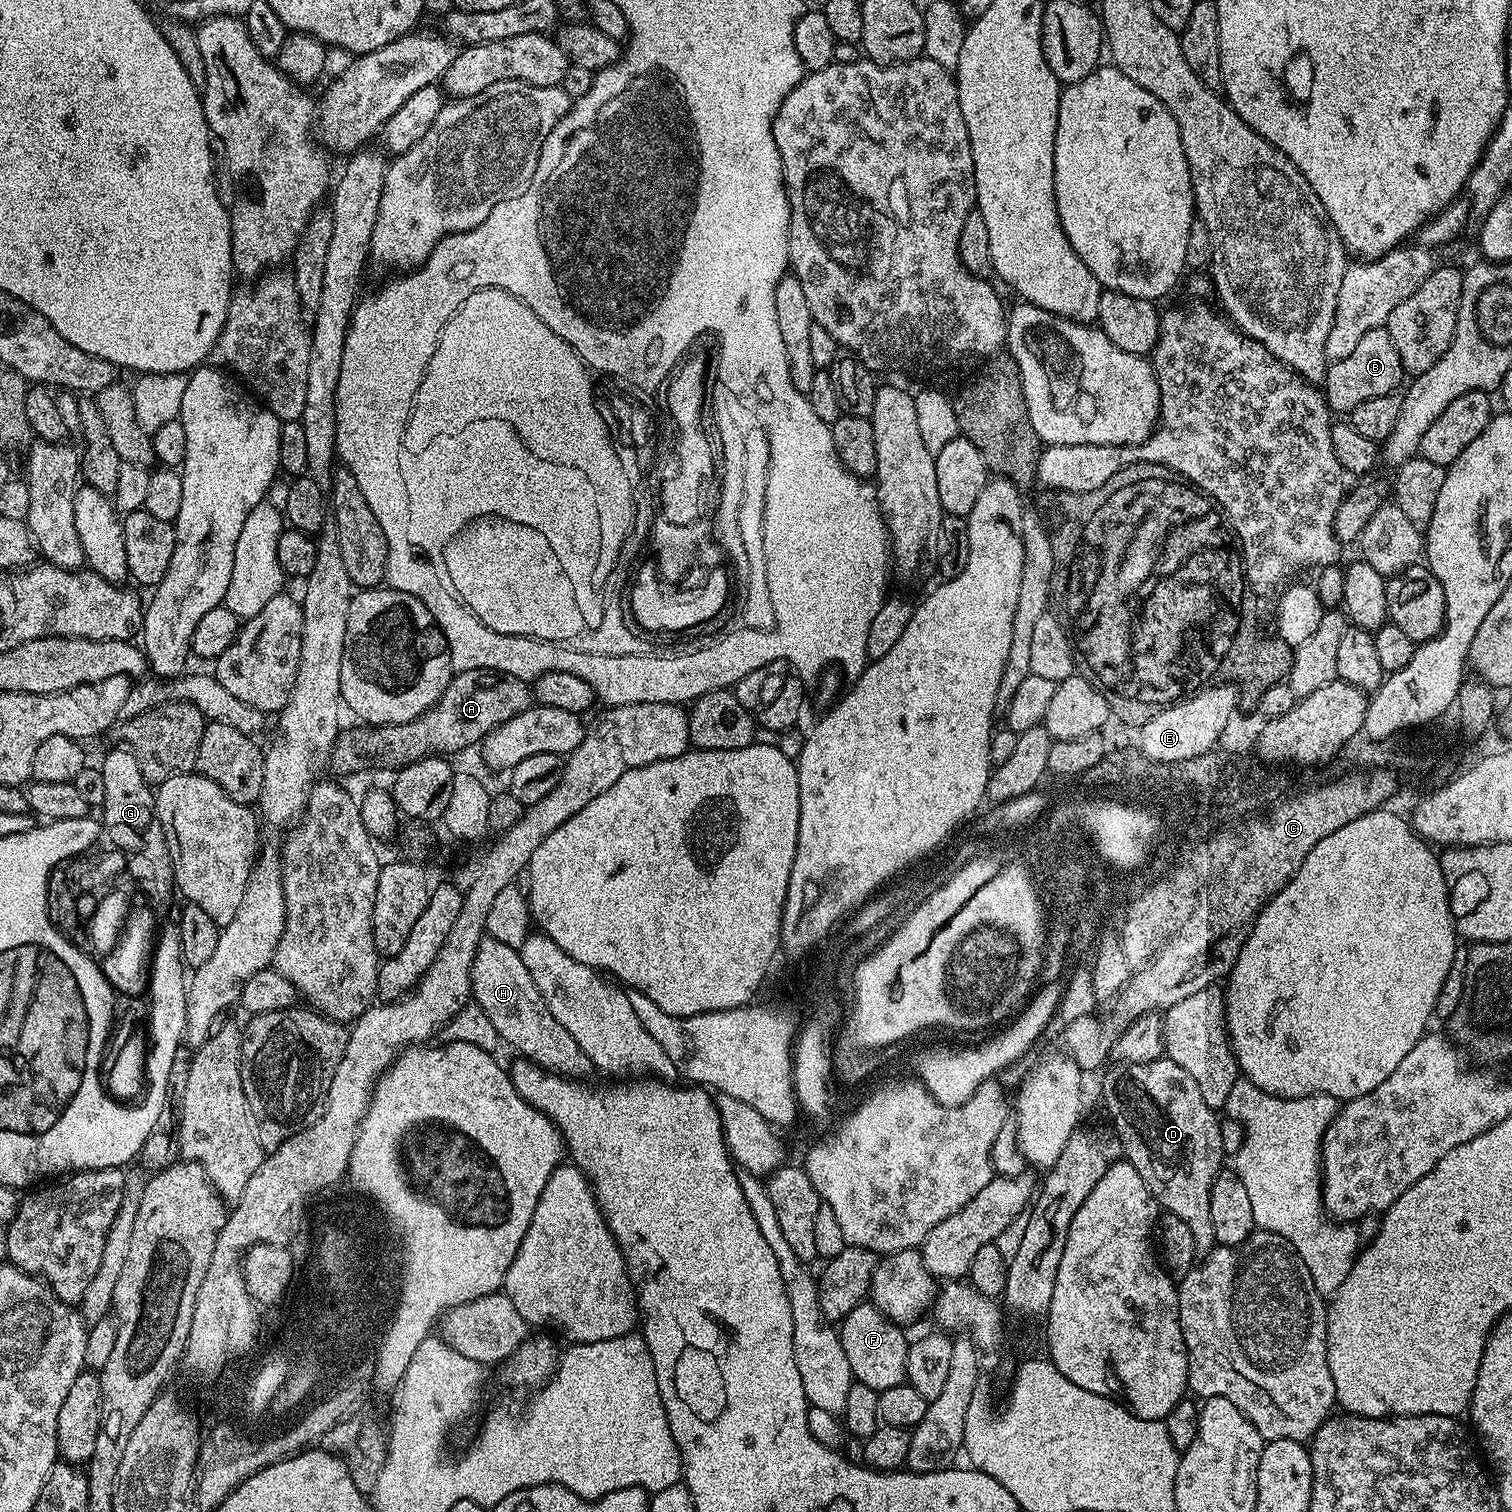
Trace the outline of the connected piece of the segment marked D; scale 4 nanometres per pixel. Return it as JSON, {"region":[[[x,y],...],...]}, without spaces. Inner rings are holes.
{"region":[[[1167,1058],[1145,1064],[1116,1064],[1104,1074],[1104,1104],[1112,1115],[1110,1124],[1120,1139],[1123,1155],[1134,1166],[1134,1170],[1142,1174],[1142,1182],[1146,1182],[1152,1191],[1157,1205],[1164,1212],[1182,1218],[1182,1222],[1190,1226],[1197,1257],[1207,1256],[1217,1247],[1214,1221],[1210,1218],[1210,1186],[1222,1170],[1223,1164],[1220,1163],[1226,1160],[1222,1150],[1221,1117],[1210,1106],[1206,1106],[1198,1090],[1198,1082],[1194,1082],[1194,1078],[1190,1078],[1182,1066]]]}

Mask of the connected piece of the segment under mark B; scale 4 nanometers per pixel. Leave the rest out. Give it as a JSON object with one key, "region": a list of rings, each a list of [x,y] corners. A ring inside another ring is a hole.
{"region":[[[1387,327],[1375,328],[1362,334],[1358,346],[1354,346],[1352,353],[1346,354],[1346,358],[1329,363],[1328,371],[1324,373],[1322,391],[1333,413],[1351,414],[1369,398],[1378,398],[1382,394],[1397,391],[1401,387],[1400,379],[1405,379],[1405,376],[1398,350],[1394,350],[1394,342],[1390,342]]]}

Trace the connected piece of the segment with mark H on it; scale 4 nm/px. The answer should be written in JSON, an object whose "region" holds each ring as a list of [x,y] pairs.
{"region":[[[485,935],[474,954],[471,999],[485,1011],[499,1039],[509,1044],[523,1059],[565,1078],[588,1078],[594,1072],[592,1059],[570,1038],[570,1033],[550,1014],[550,1006],[538,994],[530,970],[526,970],[517,949]]]}

